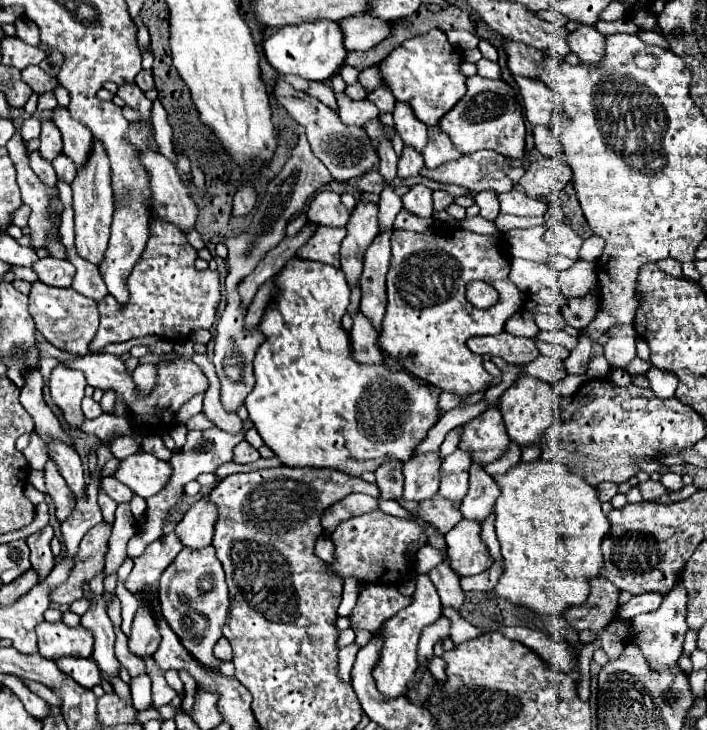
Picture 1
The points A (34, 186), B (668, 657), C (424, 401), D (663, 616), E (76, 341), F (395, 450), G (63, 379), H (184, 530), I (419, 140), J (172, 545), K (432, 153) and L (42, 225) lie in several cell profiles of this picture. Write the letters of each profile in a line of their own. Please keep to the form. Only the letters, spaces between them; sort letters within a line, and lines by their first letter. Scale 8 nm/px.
A L
B D
C F
E
G
H
I
J
K

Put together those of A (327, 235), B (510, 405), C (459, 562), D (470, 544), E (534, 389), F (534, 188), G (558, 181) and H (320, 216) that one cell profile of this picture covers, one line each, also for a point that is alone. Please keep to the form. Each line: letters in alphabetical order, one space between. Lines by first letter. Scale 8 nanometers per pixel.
A
B E
C D
F G
H

